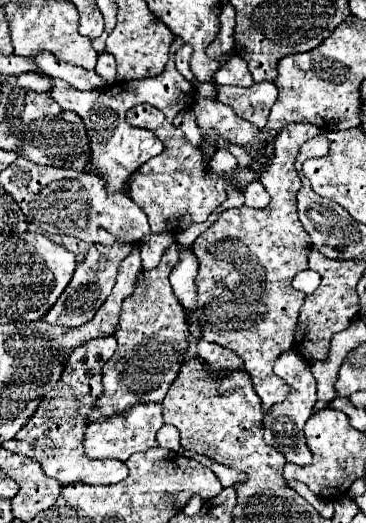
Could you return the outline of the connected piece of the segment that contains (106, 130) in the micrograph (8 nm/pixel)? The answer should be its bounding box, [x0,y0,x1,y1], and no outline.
[51,37,195,191]

